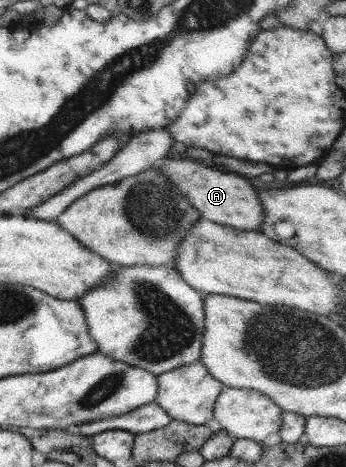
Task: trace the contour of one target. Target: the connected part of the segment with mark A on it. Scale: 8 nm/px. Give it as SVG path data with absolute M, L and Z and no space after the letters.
M185 157L180 160L164 159L155 167L157 172L174 181L181 194L191 203L195 211L199 211L203 219L239 230L260 232L265 211L258 197L257 188L252 183L249 184L247 180L233 174L223 174L206 163L202 164Z

